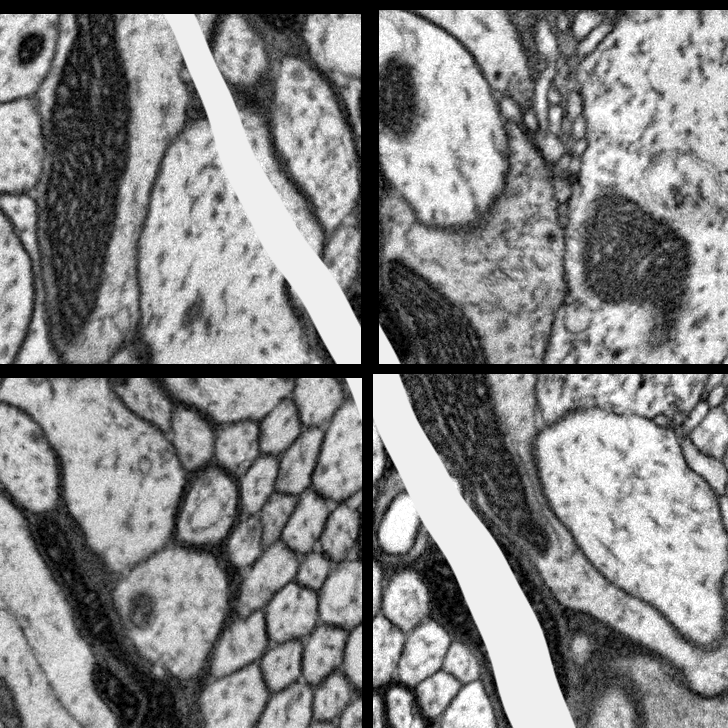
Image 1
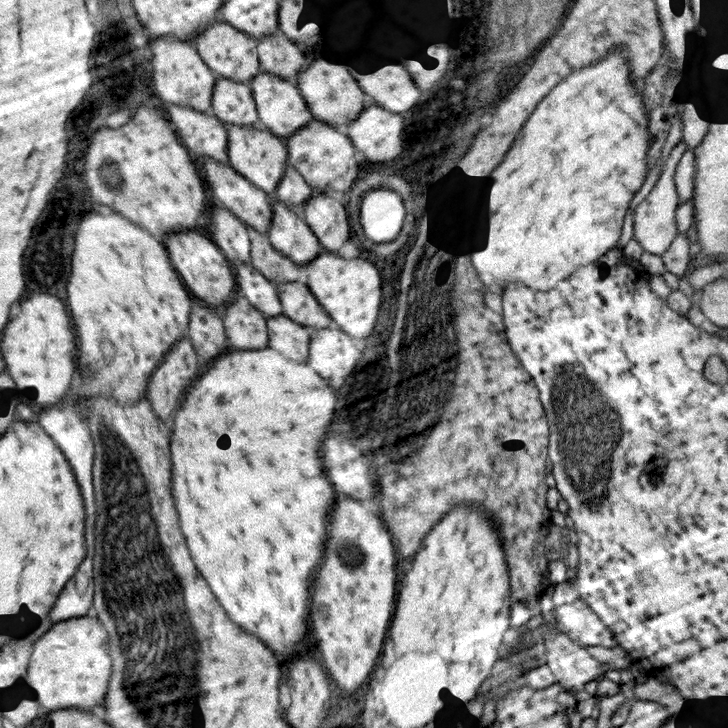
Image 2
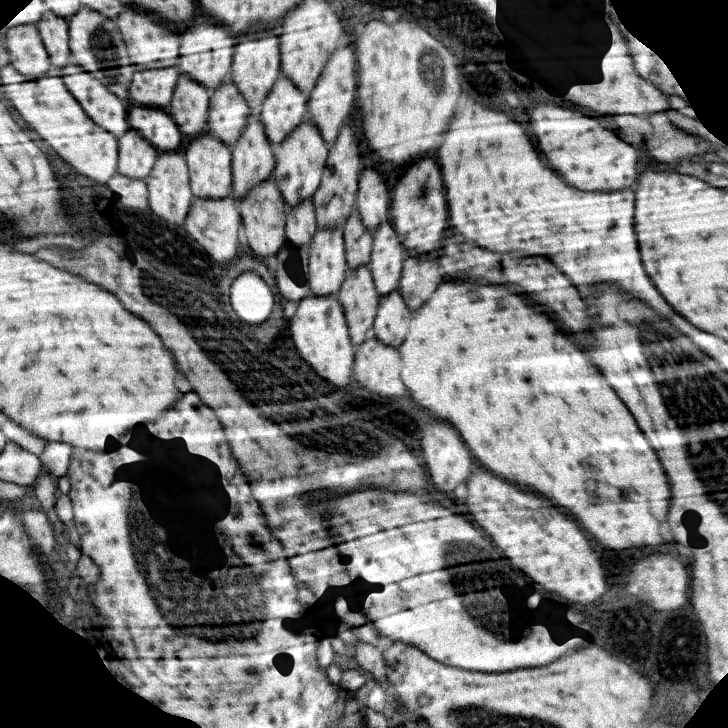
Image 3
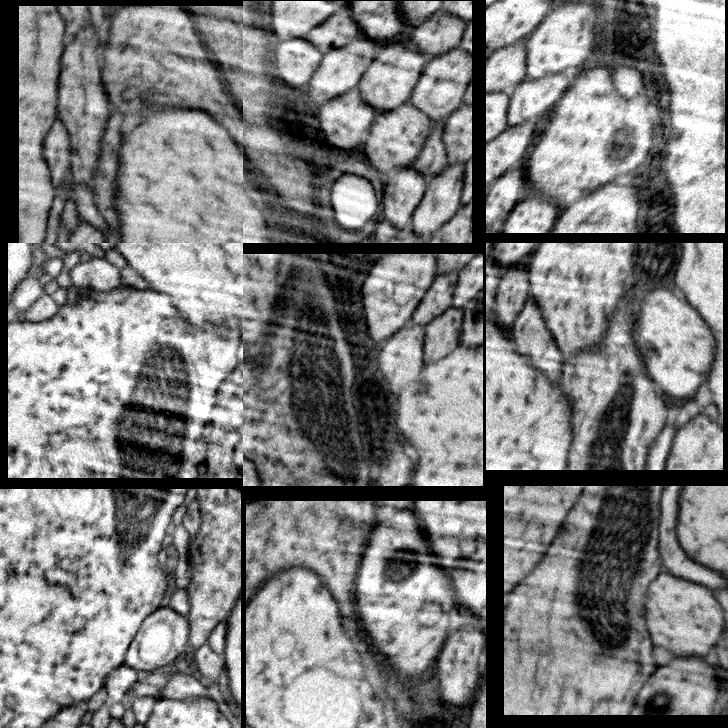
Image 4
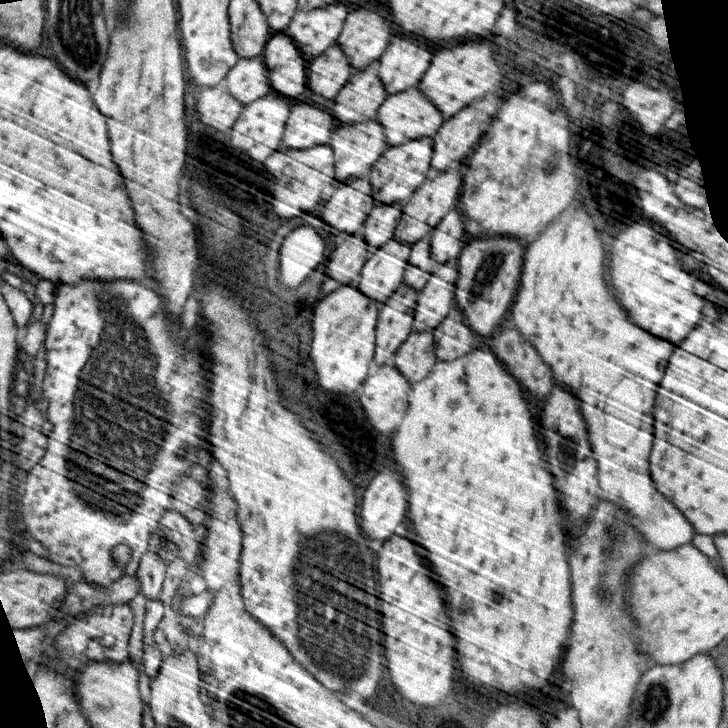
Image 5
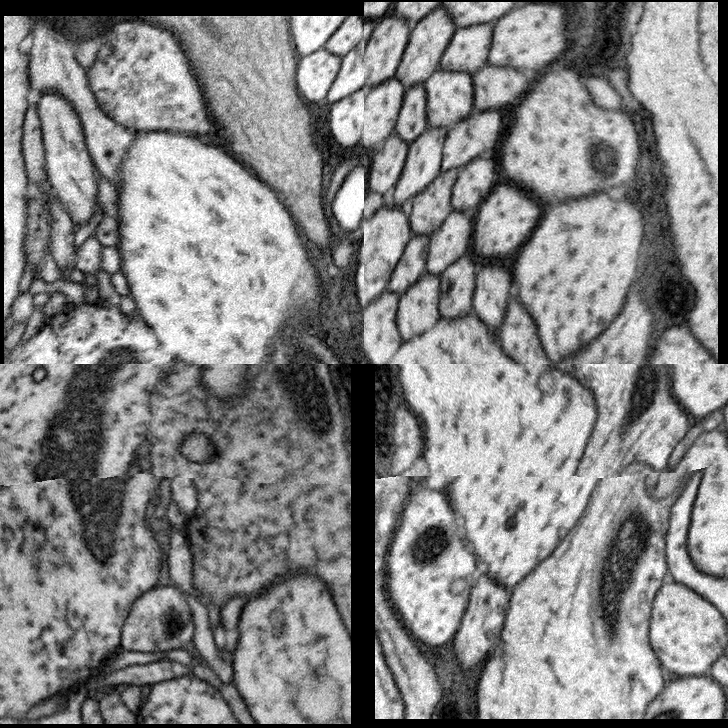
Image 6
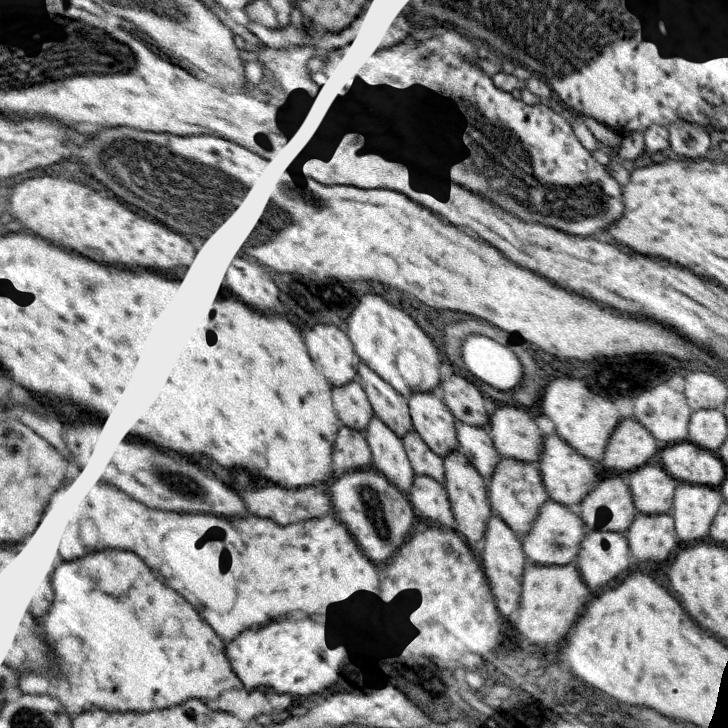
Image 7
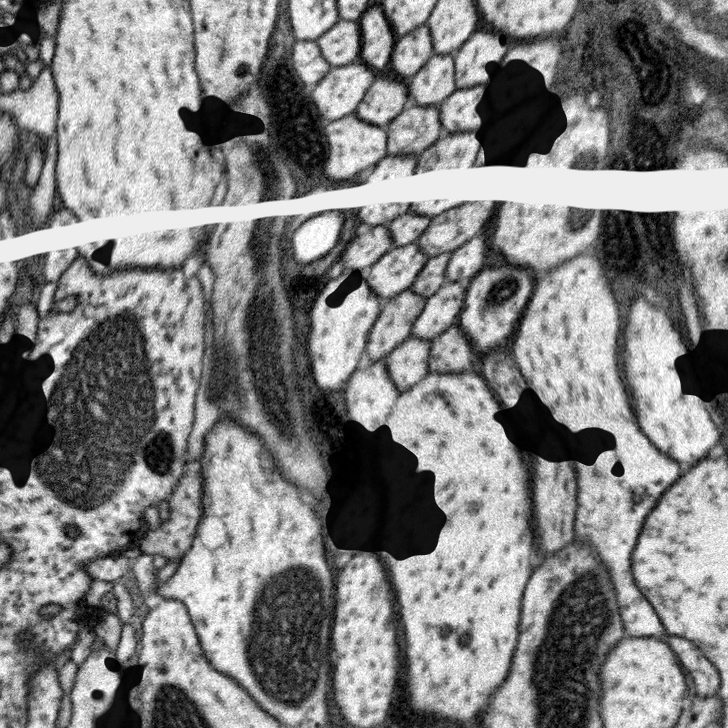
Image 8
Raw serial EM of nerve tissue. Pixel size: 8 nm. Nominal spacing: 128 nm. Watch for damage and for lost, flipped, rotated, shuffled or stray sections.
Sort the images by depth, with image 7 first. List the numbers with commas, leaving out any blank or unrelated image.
7, 5, 8, 3, 1, 2, 4, 6

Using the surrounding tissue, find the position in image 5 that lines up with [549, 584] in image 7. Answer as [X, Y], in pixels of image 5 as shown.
[445, 100]

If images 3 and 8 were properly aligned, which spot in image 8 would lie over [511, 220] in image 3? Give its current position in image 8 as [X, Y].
[566, 383]

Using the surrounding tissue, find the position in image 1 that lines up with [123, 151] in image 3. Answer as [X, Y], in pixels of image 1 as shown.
[448, 698]

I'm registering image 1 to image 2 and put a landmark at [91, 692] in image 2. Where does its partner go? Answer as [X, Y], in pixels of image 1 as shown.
[17, 123]

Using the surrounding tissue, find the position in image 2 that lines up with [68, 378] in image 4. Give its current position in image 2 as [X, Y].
[649, 379]

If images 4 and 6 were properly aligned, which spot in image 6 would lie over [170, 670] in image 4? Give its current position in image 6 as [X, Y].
[167, 657]

